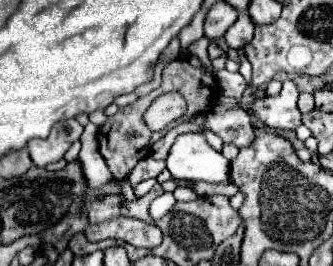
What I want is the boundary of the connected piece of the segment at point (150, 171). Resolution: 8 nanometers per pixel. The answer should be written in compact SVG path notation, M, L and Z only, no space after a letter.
M147 156L133 168L133 172L127 176L127 182L131 184L131 188L135 188L139 182L143 182L147 178L157 178L159 172L163 172L163 170L165 170L163 160L153 160L151 156Z

